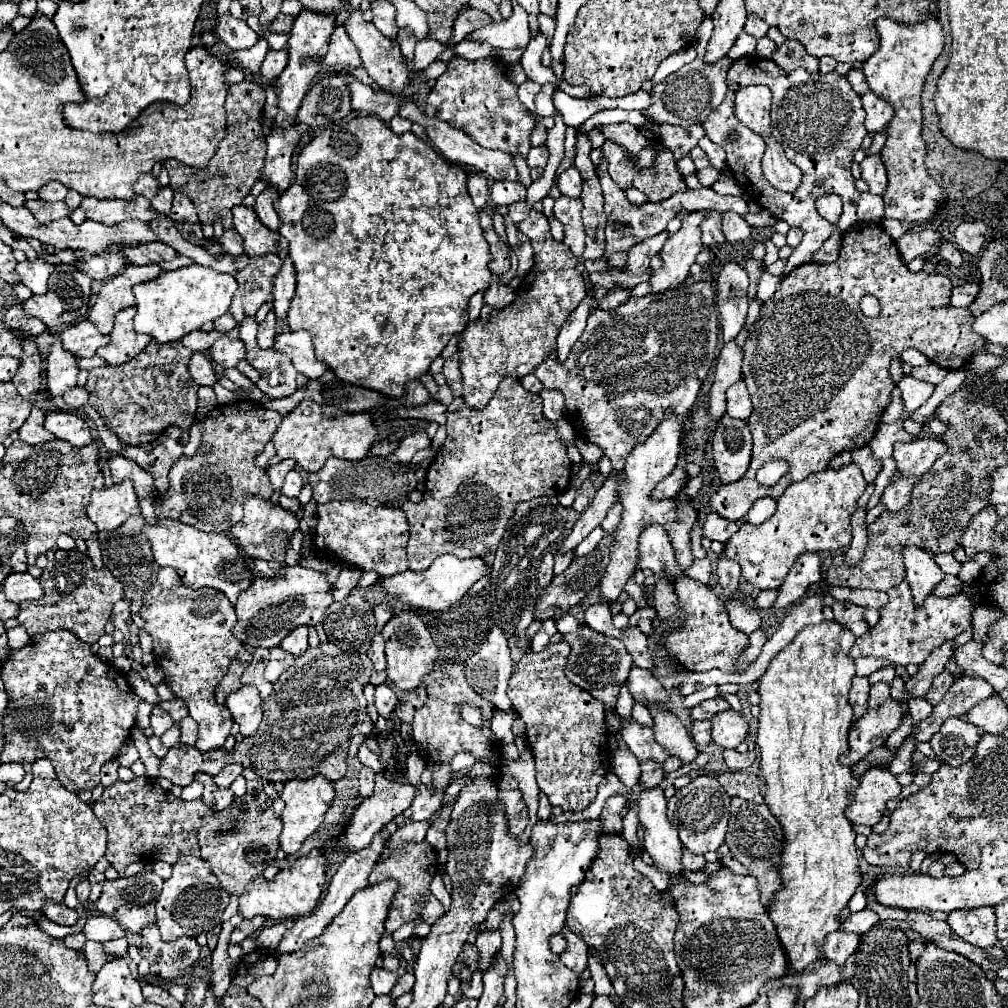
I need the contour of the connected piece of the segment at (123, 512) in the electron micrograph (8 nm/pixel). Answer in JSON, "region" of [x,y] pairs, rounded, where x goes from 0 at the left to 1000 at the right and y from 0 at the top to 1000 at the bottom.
{"region":[[[123,475],[111,483],[93,485],[85,509],[101,527],[111,527],[119,523],[127,513],[137,511],[139,499],[131,477]]]}

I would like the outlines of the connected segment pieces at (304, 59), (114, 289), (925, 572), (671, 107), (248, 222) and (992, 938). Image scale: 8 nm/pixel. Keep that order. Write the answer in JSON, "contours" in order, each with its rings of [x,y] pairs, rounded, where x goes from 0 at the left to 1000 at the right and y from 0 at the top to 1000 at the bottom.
{"contours":[[[[300,9],[298,15],[292,19],[292,27],[288,31],[288,39],[284,45],[288,59],[284,68],[278,72],[278,76],[272,82],[272,90],[276,94],[276,114],[272,116],[272,124],[278,124],[280,128],[288,128],[294,122],[294,114],[300,104],[300,98],[306,92],[312,74],[317,70],[319,59],[325,51],[325,37],[329,35],[329,29],[331,29],[331,17],[317,17],[315,13],[308,13],[308,9]]],[[[127,263],[119,273],[111,275],[97,291],[95,301],[89,307],[87,318],[93,320],[93,324],[99,330],[109,330],[111,328],[111,320],[113,320],[113,313],[125,305],[133,303],[133,295],[131,295],[131,285],[143,279],[151,279],[159,273],[159,265],[157,263],[147,263],[147,265],[139,265],[139,263]]],[[[897,543],[895,557],[899,563],[899,578],[905,584],[907,596],[915,598],[921,588],[927,586],[931,576],[937,572],[937,566],[925,557],[925,551],[911,543]]],[[[700,17],[690,33],[690,39],[688,39],[688,47],[692,49],[690,51],[692,57],[687,63],[673,68],[671,72],[667,72],[667,76],[663,76],[659,82],[649,86],[649,90],[647,90],[649,102],[639,110],[639,114],[645,116],[649,122],[665,122],[665,124],[677,124],[677,126],[690,124],[690,122],[700,120],[702,112],[706,112],[706,108],[710,108],[718,100],[718,94],[722,88],[720,72],[728,61],[724,57],[718,57],[710,63],[698,61],[698,53],[700,53],[700,45],[702,45],[704,35],[706,35],[706,19]]],[[[232,205],[232,227],[242,237],[242,251],[248,255],[258,255],[266,251],[280,251],[282,239],[278,237],[278,231],[272,231],[264,227],[256,215],[252,215],[250,205]]],[[[984,900],[970,902],[952,902],[940,908],[940,916],[944,924],[960,934],[966,939],[984,939],[988,938],[988,910]]]]}

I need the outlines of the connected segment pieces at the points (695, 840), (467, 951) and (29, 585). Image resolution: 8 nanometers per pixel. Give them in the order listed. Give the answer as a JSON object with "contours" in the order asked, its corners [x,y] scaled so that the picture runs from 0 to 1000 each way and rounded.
{"contours":[[[[706,769],[687,771],[681,781],[673,783],[669,787],[669,791],[663,793],[663,813],[667,813],[667,818],[673,820],[677,838],[688,848],[696,848],[700,844],[710,844],[718,836],[718,828],[720,828],[720,822],[722,822],[722,809],[724,809],[724,791],[718,785],[718,781],[712,777],[712,773],[706,771]]],[[[462,936],[454,947],[454,953],[460,955],[460,959],[464,959],[468,965],[474,963],[474,957],[476,957],[476,945],[472,941],[472,938],[468,936]]],[[[14,568],[14,570],[6,572],[4,588],[6,588],[8,596],[22,598],[28,594],[40,594],[42,582],[40,582],[38,574],[34,574],[30,568]]]]}

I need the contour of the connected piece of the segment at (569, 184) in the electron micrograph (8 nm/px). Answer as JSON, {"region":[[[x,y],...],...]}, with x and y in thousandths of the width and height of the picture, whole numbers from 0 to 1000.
{"region":[[[569,164],[556,172],[556,176],[554,176],[554,188],[562,195],[575,195],[577,178],[575,178],[575,172],[569,168]]]}

